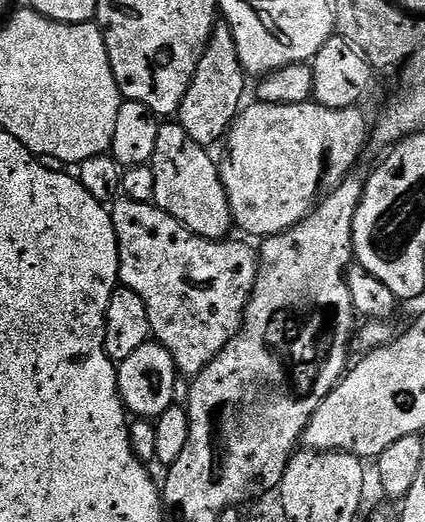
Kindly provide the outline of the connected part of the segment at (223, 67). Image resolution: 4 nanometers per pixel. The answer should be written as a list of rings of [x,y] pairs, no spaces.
[[[225,21],[215,22],[212,37],[200,57],[200,65],[196,65],[192,85],[188,85],[188,93],[184,93],[184,101],[178,107],[176,122],[182,126],[184,133],[188,133],[188,137],[192,137],[192,141],[196,141],[196,145],[210,149],[213,143],[221,144],[243,106],[246,82],[248,76],[242,67],[232,29]]]

